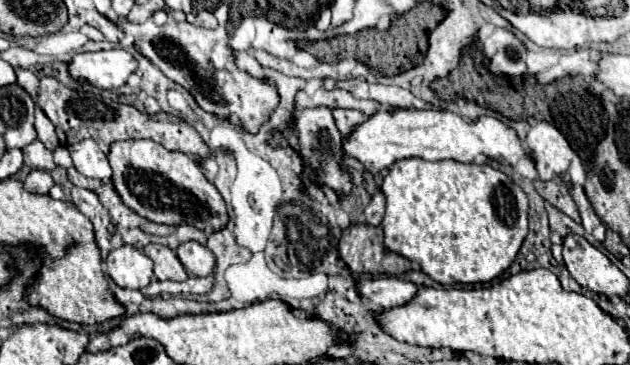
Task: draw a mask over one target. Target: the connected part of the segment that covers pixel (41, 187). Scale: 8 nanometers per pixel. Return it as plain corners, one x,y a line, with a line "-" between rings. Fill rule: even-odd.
31,170
29,176
23,180
23,186
31,194
47,194
53,186
53,178
47,170

